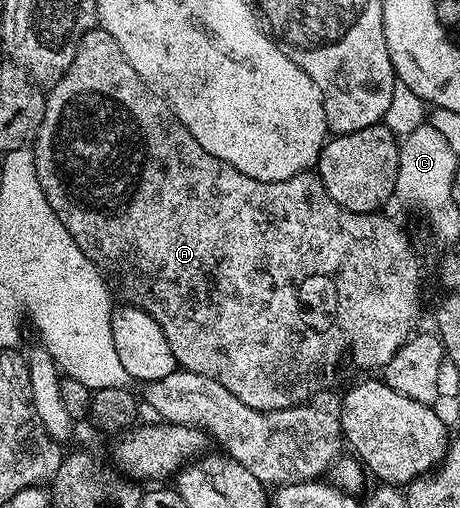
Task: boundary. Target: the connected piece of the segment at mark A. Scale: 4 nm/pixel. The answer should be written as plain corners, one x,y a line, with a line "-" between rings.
95,29
82,35
76,57
72,57
72,65
68,65
64,77
60,77
60,81
49,88
44,121
40,121
40,133
34,138
32,150
40,189
44,189
44,197
48,197
48,205
52,205
64,229
72,233
76,245
80,245
80,249
96,264
98,270
108,276
116,291
118,286
119,293
126,298
123,300
131,307
148,312
156,325
160,325
164,337
168,337
168,345
179,368
201,373
203,377
212,377
212,381
220,381
220,385
224,385
232,397
240,397
240,401
252,409
279,411
309,404
310,395
333,381
334,370
345,357
346,351
350,351
356,366
382,369
419,330
422,279
418,276
414,247
409,237
402,232
400,224
393,223
386,213
352,213
336,205
336,201
328,197
328,189
324,189
321,179
310,171
302,171
284,181
265,183
240,173
240,169
228,165
228,161
220,161
220,157
212,157
212,153
208,153
208,149
204,149
204,145
200,145
200,141
196,141
196,137
184,129
176,113
166,104
166,98
157,95
142,80
140,73
128,65
128,57
124,57
124,49
116,45
116,37
112,37
112,33

